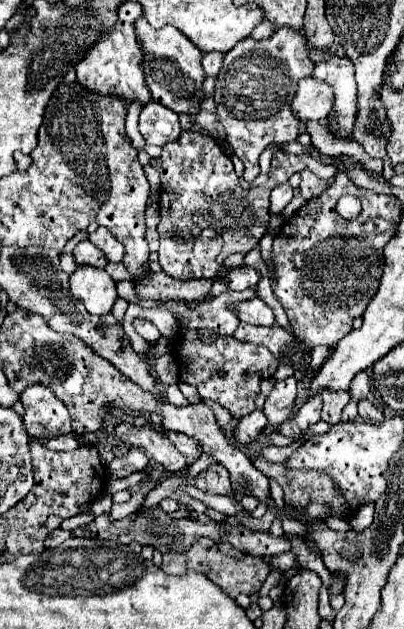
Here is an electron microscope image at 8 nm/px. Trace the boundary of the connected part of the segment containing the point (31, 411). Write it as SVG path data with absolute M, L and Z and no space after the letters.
M29 386L21 394L25 408L23 422L31 438L55 438L59 434L71 434L71 420L65 404L43 386Z

